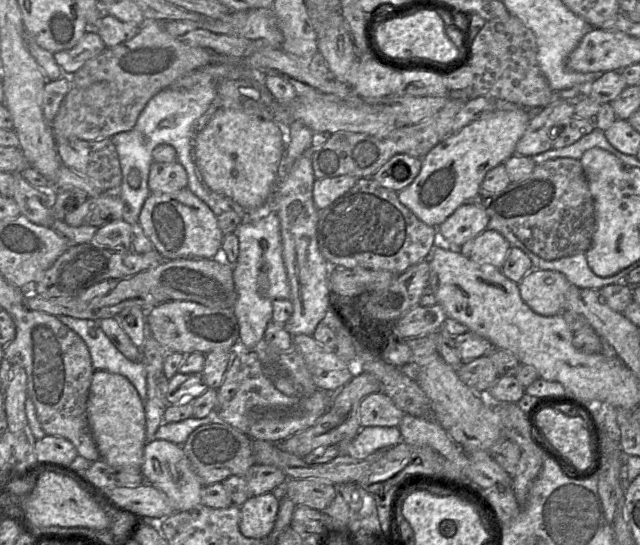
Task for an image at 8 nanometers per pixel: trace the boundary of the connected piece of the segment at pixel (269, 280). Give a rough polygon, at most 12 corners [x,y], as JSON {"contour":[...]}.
{"contour":[[279,217],[242,221],[232,266],[239,340],[253,349],[290,299]]}

